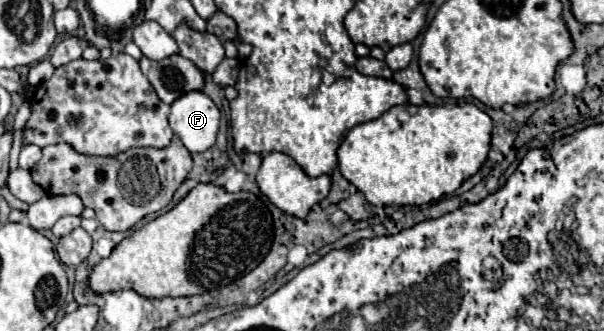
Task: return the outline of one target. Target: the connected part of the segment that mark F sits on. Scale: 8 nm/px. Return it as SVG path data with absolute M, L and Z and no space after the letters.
M198 90L186 92L172 104L170 126L190 152L204 152L216 142L220 110Z

